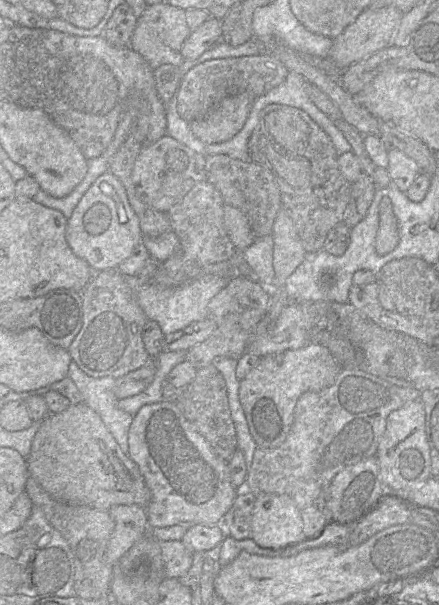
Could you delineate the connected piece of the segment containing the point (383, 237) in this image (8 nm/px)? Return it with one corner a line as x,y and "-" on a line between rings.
385,196
379,204
379,228
375,240
377,253
385,255
392,252
397,247
399,239
398,223
392,201

